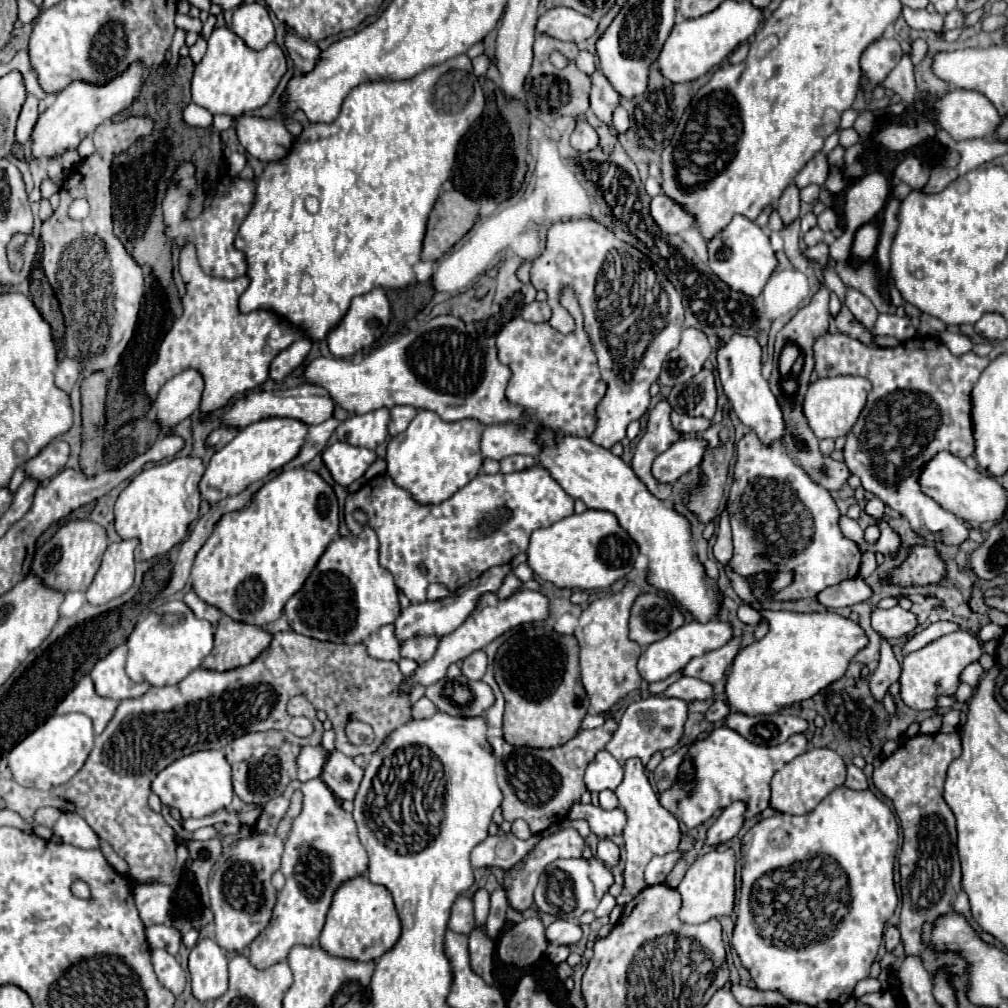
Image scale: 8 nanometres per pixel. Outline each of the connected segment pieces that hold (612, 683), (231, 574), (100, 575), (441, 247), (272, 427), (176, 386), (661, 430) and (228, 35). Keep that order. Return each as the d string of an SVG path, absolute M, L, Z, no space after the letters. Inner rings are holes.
M628 583L622 591L596 599L594 603L588 605L588 609L582 611L578 627L574 629L574 637L580 643L580 673L582 685L590 701L588 707L590 715L600 715L608 711L618 699L638 689L642 683L642 677L636 669L636 661L642 649L638 643L628 639L630 609L638 593L640 589L634 583Z
M308 469L282 471L264 483L248 507L226 513L198 551L190 581L194 593L230 619L250 625L276 621L286 601L302 589L322 551L338 535L336 495L324 479Z
M120 541L120 543L110 543L104 557L102 565L86 591L86 601L94 605L108 603L114 597L120 597L126 593L132 583L134 583L134 549L138 541Z
M460 191L442 193L428 217L422 261L436 261L446 255L476 223L478 203Z
M280 417L262 419L240 429L230 443L226 443L222 449L218 449L212 455L198 485L202 501L206 501L208 505L214 505L226 497L242 493L250 483L264 479L270 471L284 467L288 461L292 461L298 455L304 443L306 431L308 431L308 425L296 419L280 419Z
M188 369L170 379L152 401L154 423L160 427L172 427L188 419L200 405L204 381L198 371Z
M664 399L660 403L656 403L654 409L648 413L646 435L640 439L634 459L632 459L634 473L642 479L642 483L648 487L648 491L662 501L670 499L672 485L658 483L652 477L650 467L652 467L652 461L676 441L678 441L678 433L674 431L672 423L670 423L670 403Z
M218 27L208 39L206 55L194 69L192 101L208 109L212 115L238 117L262 107L274 93L284 73L286 57L276 43L270 43L264 51L252 51L228 27Z

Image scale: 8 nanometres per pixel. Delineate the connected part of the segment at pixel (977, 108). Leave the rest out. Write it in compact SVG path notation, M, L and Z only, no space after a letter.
M950 91L938 97L934 107L940 127L956 141L994 137L998 123L1002 123L994 105L978 91Z

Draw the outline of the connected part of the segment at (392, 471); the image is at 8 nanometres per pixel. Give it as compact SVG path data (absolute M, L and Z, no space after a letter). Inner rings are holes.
M418 411L408 429L388 441L388 475L398 487L406 489L416 503L438 505L480 473L482 429L482 423L476 419L446 423L434 411Z

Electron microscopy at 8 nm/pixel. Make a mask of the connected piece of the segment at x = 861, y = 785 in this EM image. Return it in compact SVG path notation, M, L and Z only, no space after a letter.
M848 765L848 779L846 779L846 783L844 783L846 787L850 787L850 789L868 789L868 779L866 779L866 775L862 773L862 769L858 769L856 765Z

